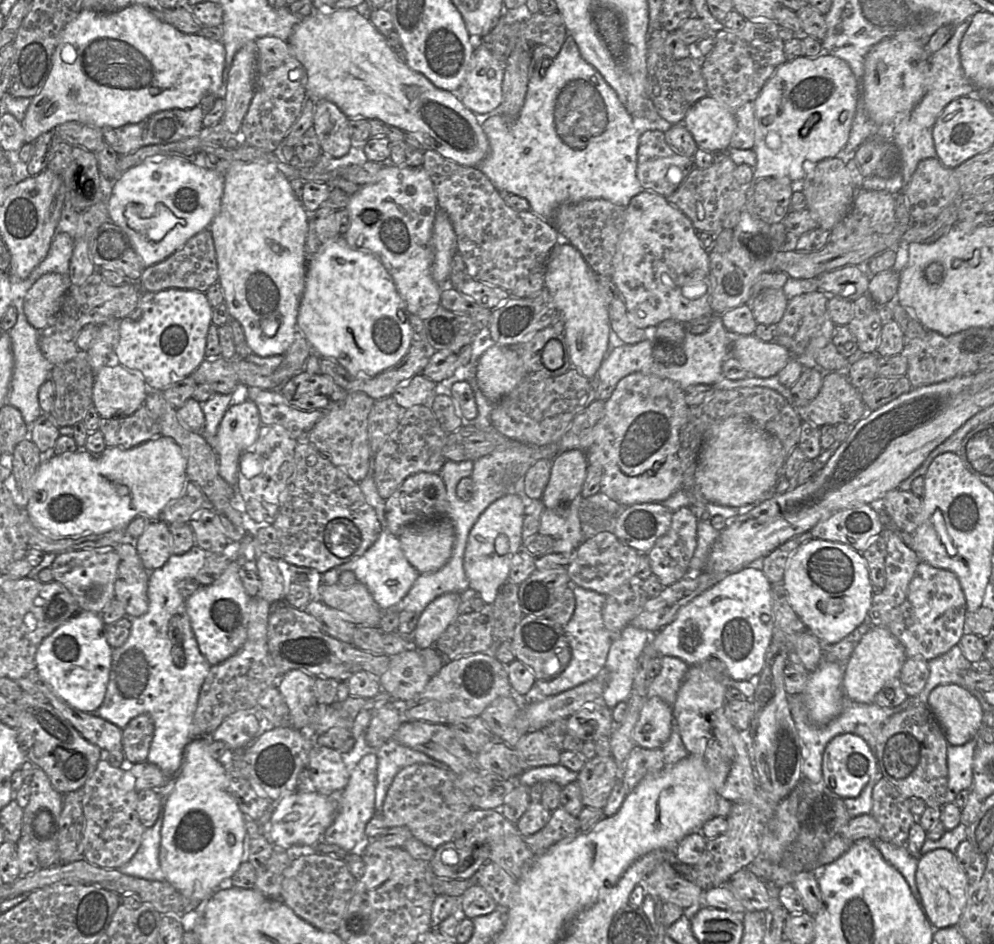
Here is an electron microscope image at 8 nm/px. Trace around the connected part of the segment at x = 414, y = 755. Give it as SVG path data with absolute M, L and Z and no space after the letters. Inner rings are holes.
M391 739L374 749L377 756L377 780L375 789L375 814L382 815L383 802L388 789L403 768L413 764L428 764L437 768L446 768L446 765L430 756L411 749L398 741Z

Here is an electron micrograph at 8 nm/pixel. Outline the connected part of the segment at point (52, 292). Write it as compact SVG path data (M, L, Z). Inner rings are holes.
M58 273L44 274L32 285L24 298L24 313L34 328L41 331L53 325L69 286L68 277Z

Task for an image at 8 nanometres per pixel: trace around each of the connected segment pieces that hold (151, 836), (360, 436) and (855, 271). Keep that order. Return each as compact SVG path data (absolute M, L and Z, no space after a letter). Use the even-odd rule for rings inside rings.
M161 809L155 824L145 828L138 850L129 862L118 868L120 872L146 880L165 881L159 860L163 814Z
M350 391L340 406L323 412L307 435L308 441L357 483L364 479L369 469L371 448L368 416L374 402L375 400L364 392Z
M847 265L820 275L818 291L853 302L867 295L870 278L855 265Z

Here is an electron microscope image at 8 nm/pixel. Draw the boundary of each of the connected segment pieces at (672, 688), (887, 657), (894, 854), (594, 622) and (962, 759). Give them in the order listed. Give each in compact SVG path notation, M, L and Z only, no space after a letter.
M661 656L662 666L659 674L647 686L647 696L657 696L672 706L677 692L689 668L683 660L672 656Z
M872 626L863 635L844 664L843 692L848 699L860 703L874 703L875 695L894 677L907 660L904 647L886 627Z
M880 839L872 842L881 852L883 858L902 874L912 894L921 905L921 897L915 879L918 858L912 856L906 846L897 846Z
M576 585L572 589L575 596L575 610L564 632L570 646L571 659L567 667L551 680L537 680L533 687L533 696L526 698L526 704L536 698L548 697L574 688L586 681L594 679L604 671L612 637L606 628L602 616L606 595Z
M976 735L963 745L951 745L948 743L948 785L945 803L952 803L960 791L972 789L973 760L976 745Z

